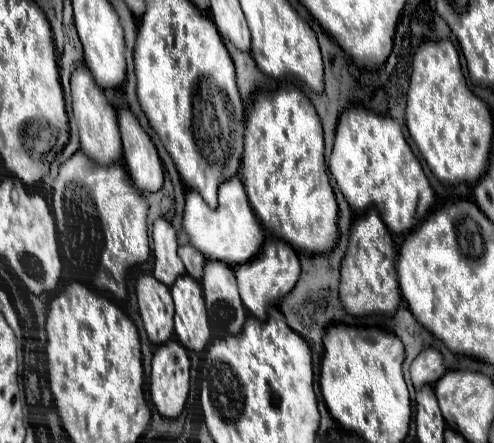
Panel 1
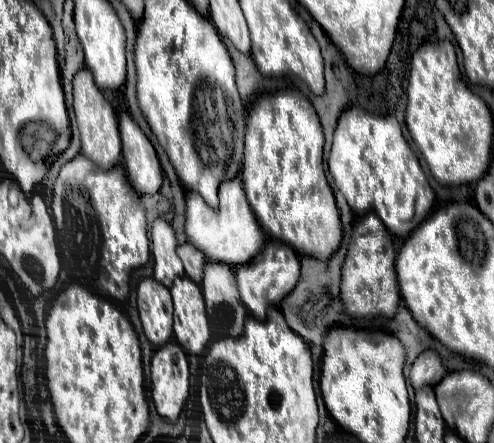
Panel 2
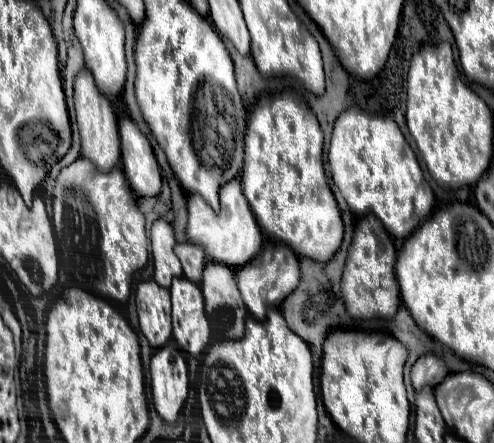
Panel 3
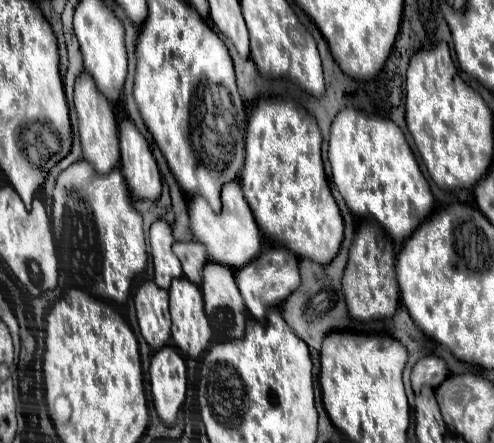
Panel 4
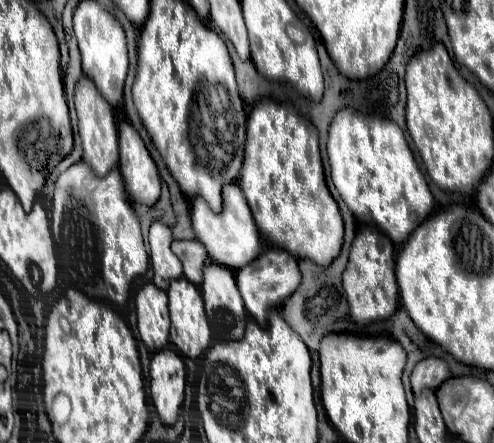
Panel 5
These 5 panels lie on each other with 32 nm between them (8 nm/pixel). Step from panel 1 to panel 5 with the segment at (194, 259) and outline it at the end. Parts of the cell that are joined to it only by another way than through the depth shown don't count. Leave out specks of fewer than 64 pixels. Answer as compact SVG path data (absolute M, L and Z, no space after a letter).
M174 240L172 242L172 252L180 258L184 276L200 286L200 272L204 270L204 264L208 262L206 248L198 240Z

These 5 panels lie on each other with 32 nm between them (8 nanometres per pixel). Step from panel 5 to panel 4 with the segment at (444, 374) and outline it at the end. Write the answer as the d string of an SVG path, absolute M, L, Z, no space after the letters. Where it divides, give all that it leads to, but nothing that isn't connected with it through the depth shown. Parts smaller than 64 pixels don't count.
M424 356L412 368L412 388L414 388L414 392L420 392L424 386L438 388L448 376L450 376L450 372L442 358Z

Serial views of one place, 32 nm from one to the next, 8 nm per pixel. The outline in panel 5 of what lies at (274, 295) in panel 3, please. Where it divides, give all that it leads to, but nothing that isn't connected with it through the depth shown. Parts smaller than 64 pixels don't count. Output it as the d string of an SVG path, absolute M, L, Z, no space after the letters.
M270 248L260 258L256 258L252 264L248 264L236 272L236 284L244 298L246 310L252 314L250 316L261 327L265 328L268 310L281 306L282 302L300 286L298 260L290 252L284 252L282 248Z

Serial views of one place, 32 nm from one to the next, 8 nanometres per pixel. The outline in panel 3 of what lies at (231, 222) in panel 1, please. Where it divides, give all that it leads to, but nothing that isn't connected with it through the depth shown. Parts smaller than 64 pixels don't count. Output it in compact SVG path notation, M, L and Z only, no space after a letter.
M230 180L222 188L222 210L216 214L212 208L200 198L190 196L188 198L188 236L194 244L200 244L212 262L228 264L230 268L240 268L252 256L256 256L262 248L262 232L256 224L256 218L252 216L252 210L248 208L248 202L244 200L240 180Z

